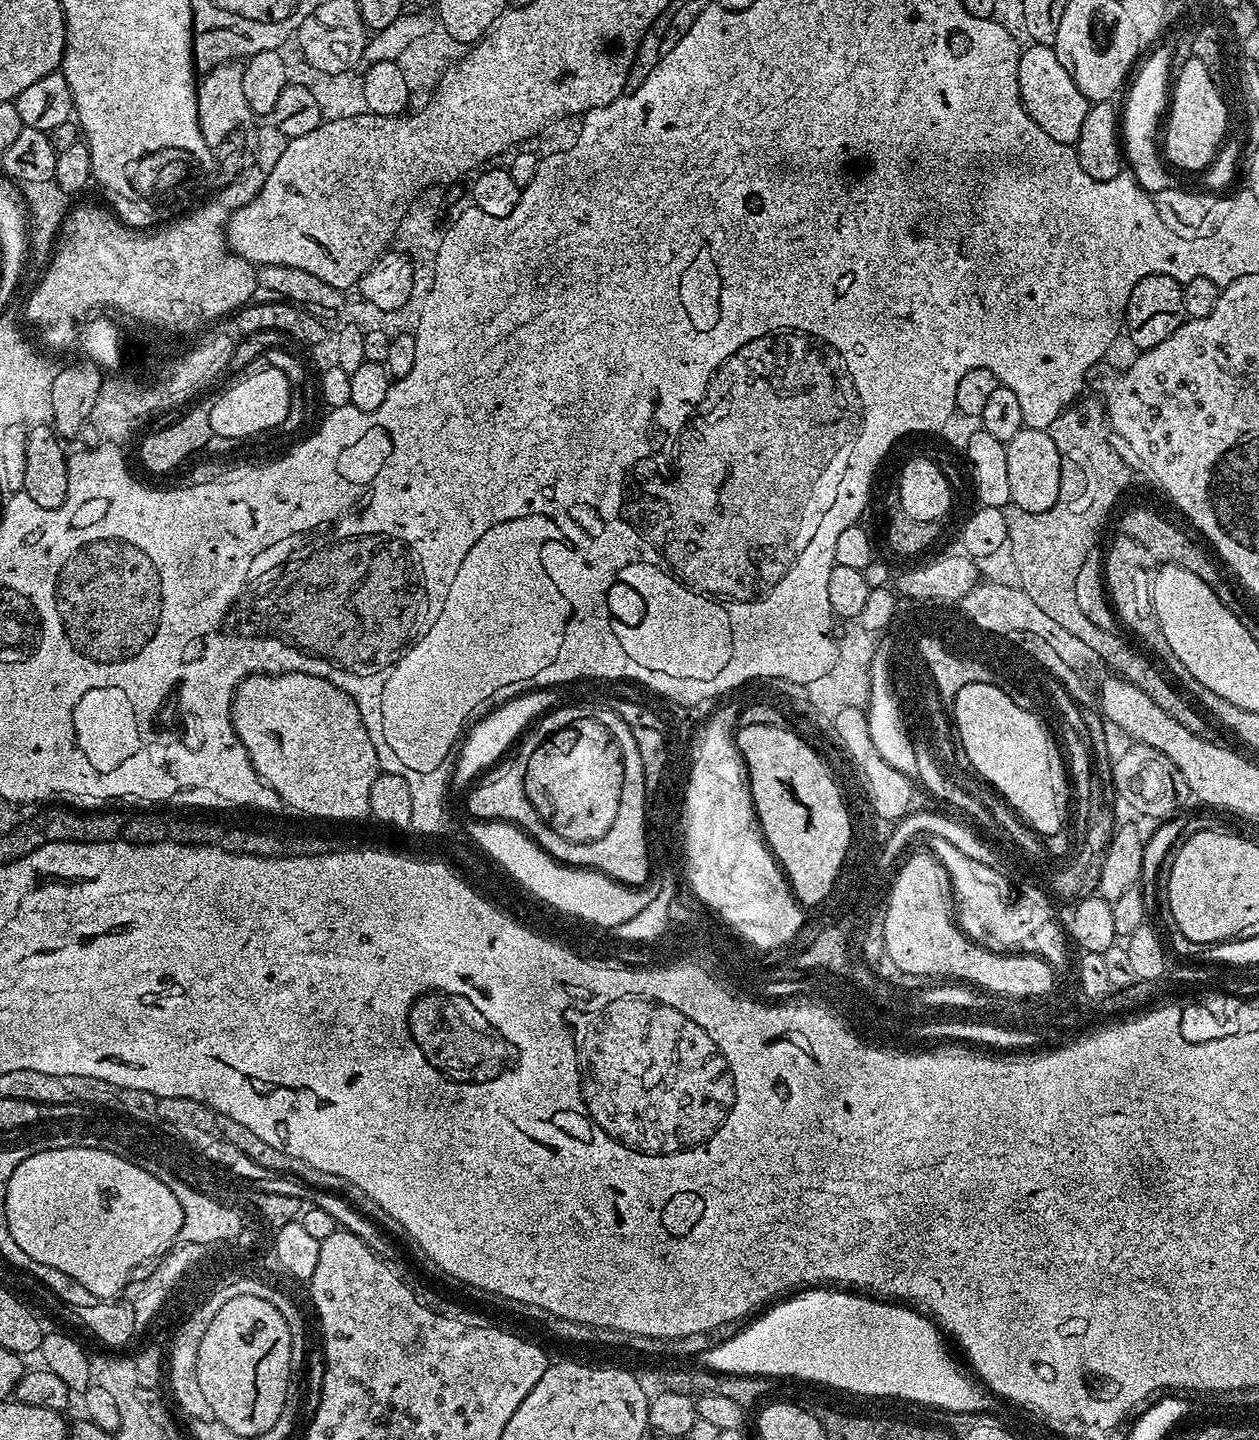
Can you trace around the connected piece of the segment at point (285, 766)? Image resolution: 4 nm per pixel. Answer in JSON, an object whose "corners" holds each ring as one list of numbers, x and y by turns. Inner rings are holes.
{"corners":[[279,672,277,676,261,674,248,676,237,686,232,697,232,727,235,728,240,741,250,754,252,764,256,772,275,790,285,805,289,804,296,812,304,816,317,816,320,820,360,820,371,813,370,788,374,786,374,778,381,771,380,763,376,757,376,747,362,722,362,714,350,694,346,694,338,686,331,684,326,678,314,674,302,674,301,672]]}

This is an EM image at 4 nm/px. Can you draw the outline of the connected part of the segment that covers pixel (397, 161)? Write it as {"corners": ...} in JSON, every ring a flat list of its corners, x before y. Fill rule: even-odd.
{"corners":[[419,110,409,111,407,114,398,116,379,116,368,111,354,118,338,118,337,120,324,120,316,129,301,137,289,139,282,158,274,165,274,170,269,172,265,185,258,192,253,201,242,206,229,218,227,226,227,245,231,251,248,260,253,266,268,264,281,264,282,266,297,267,314,274,330,286,343,290,357,287,361,280,368,274,369,269,384,255,386,249,393,243,394,237,400,231,400,225,405,223,406,211,404,212,404,200,408,200,416,192,416,187,428,186,428,168,436,168,434,164,428,164,428,158,442,158,442,178,450,174,450,162,448,162,448,148,444,138,436,138,436,132,424,132,422,128,422,113]]}

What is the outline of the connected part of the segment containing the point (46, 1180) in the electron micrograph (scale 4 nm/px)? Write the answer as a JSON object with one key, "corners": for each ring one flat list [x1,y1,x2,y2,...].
{"corners":[[90,1146,43,1150,42,1153,32,1154,22,1161,10,1177,9,1189,6,1190,6,1222,10,1226,10,1234,14,1234,14,1242,22,1246,22,1250,34,1262,42,1262,42,1266,54,1266,54,1270,62,1270,62,1274,70,1274,74,1282,82,1282,90,1294,94,1294,101,1301,111,1301,119,1297,129,1285,129,1276,134,1266,146,1262,148,1258,160,1256,181,1235,184,1227,184,1215,178,1198,166,1186,166,1182,160,1181,154,1174,148,1173,142,1166,120,1157,109,1151,107,1147,90,1148]]}

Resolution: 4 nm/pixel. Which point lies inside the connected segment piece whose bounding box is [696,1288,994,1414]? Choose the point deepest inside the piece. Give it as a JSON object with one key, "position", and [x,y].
{"position":[829,1336]}

